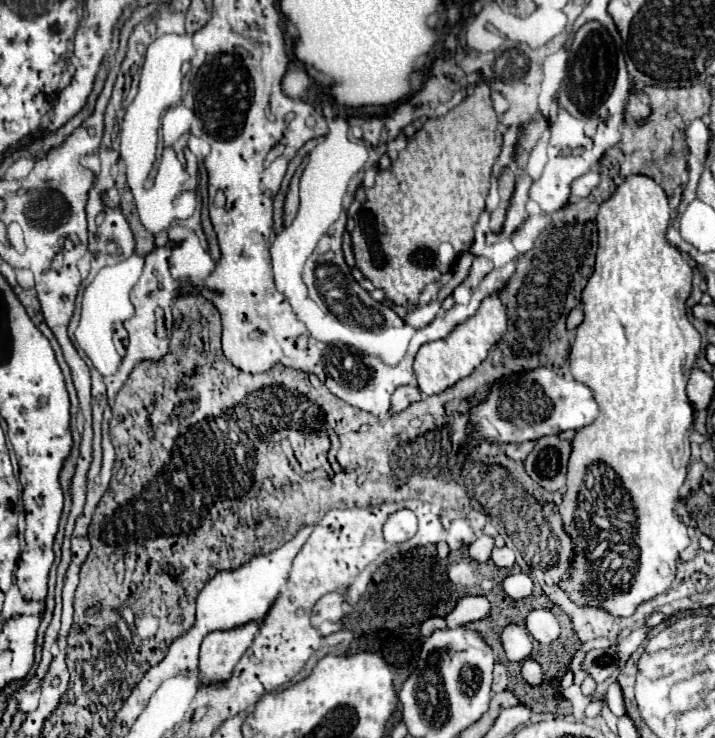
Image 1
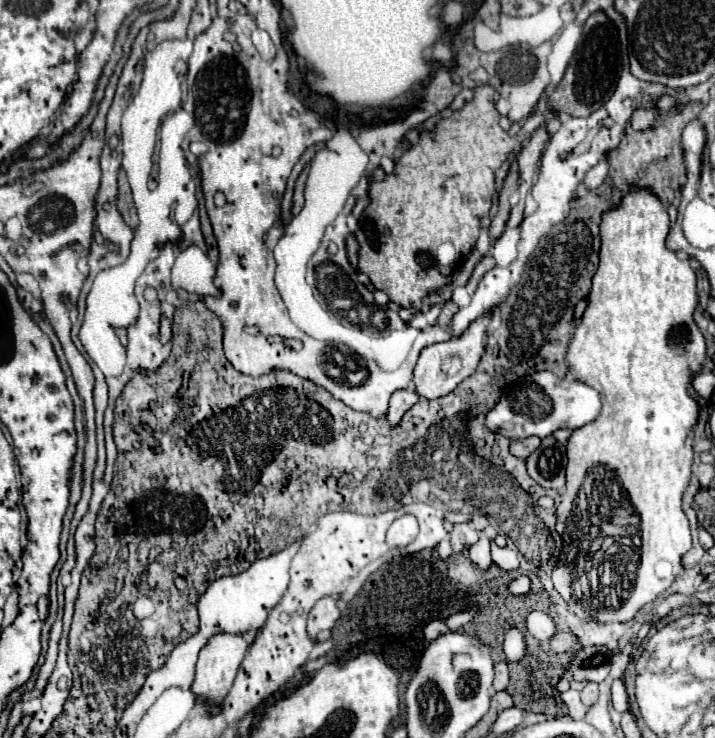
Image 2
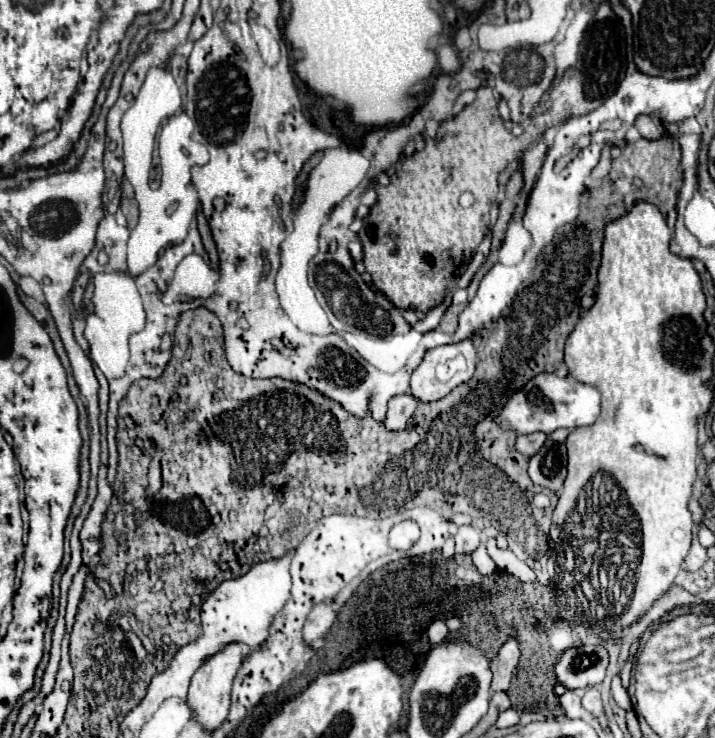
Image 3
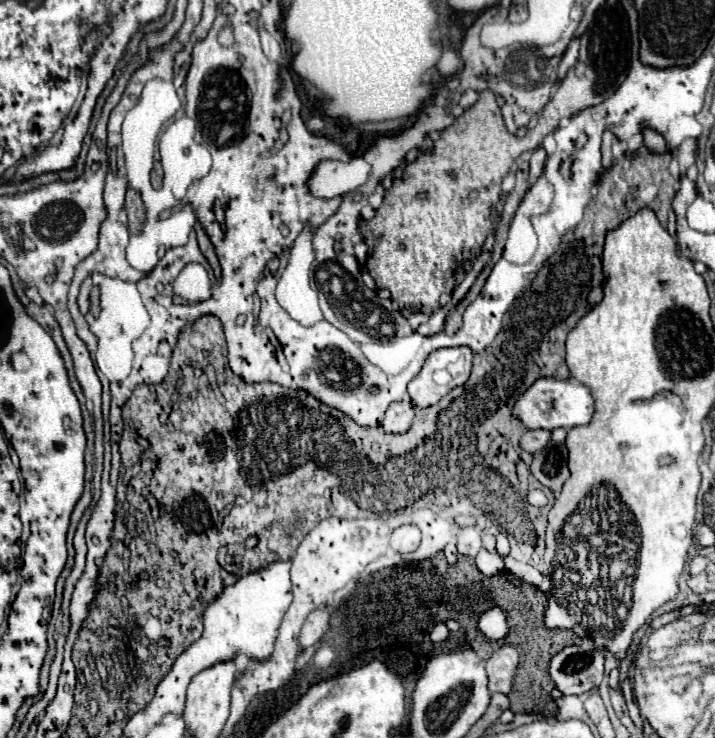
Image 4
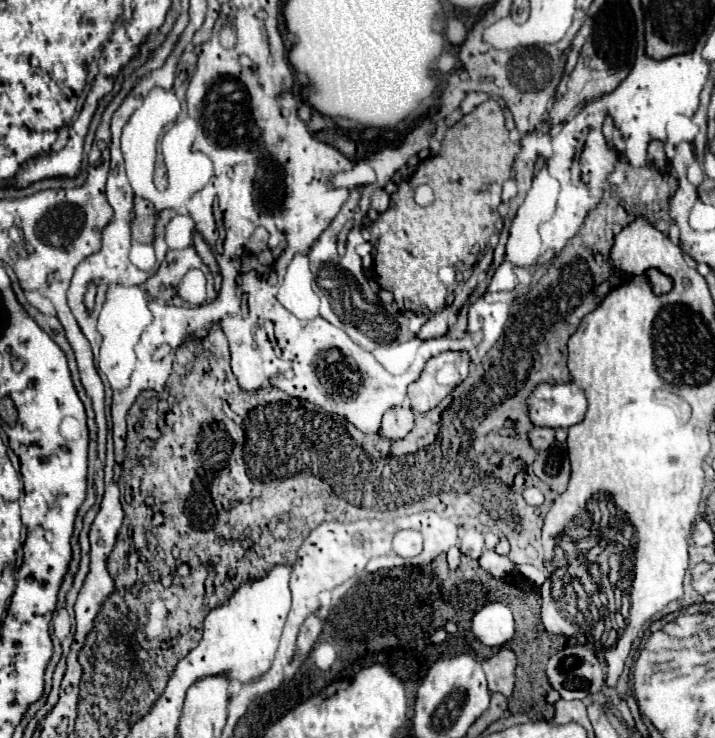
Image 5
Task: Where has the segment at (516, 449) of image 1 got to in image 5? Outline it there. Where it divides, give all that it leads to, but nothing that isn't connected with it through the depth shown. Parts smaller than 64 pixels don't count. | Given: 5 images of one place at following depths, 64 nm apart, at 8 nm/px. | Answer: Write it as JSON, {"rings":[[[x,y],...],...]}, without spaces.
{"rings":[[[534,428],[528,434],[528,438],[536,450],[544,450],[544,448],[550,448],[550,444],[554,442],[554,430],[552,428]]]}

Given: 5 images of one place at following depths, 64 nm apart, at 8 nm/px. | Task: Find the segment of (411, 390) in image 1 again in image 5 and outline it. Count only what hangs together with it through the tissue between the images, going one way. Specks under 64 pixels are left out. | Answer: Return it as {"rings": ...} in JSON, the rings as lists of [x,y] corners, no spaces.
{"rings":[[[400,406],[384,414],[380,434],[386,440],[402,440],[412,430],[412,426],[414,426],[414,412],[410,410],[410,406]]]}

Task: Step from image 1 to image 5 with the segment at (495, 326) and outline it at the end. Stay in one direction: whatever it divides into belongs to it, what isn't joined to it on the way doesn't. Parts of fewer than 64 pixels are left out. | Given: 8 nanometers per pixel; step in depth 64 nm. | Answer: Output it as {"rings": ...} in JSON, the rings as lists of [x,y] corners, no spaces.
{"rings":[[[442,352],[428,360],[422,376],[408,386],[414,412],[436,408],[468,376],[470,358],[466,352]]]}

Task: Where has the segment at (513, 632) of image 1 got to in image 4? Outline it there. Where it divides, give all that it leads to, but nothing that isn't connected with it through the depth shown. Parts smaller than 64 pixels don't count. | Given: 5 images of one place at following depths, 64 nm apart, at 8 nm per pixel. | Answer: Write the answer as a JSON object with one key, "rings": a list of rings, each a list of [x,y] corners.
{"rings":[[[506,644],[500,650],[496,650],[486,662],[490,692],[508,694],[512,688],[516,666],[518,666],[518,652],[512,644]]]}

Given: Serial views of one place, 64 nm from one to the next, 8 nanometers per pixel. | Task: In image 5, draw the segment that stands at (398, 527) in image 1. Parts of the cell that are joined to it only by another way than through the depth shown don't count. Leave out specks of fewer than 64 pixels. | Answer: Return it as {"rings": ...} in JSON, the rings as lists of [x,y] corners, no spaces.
{"rings":[[[400,530],[394,536],[394,552],[402,558],[412,558],[422,552],[422,534],[416,530]]]}

